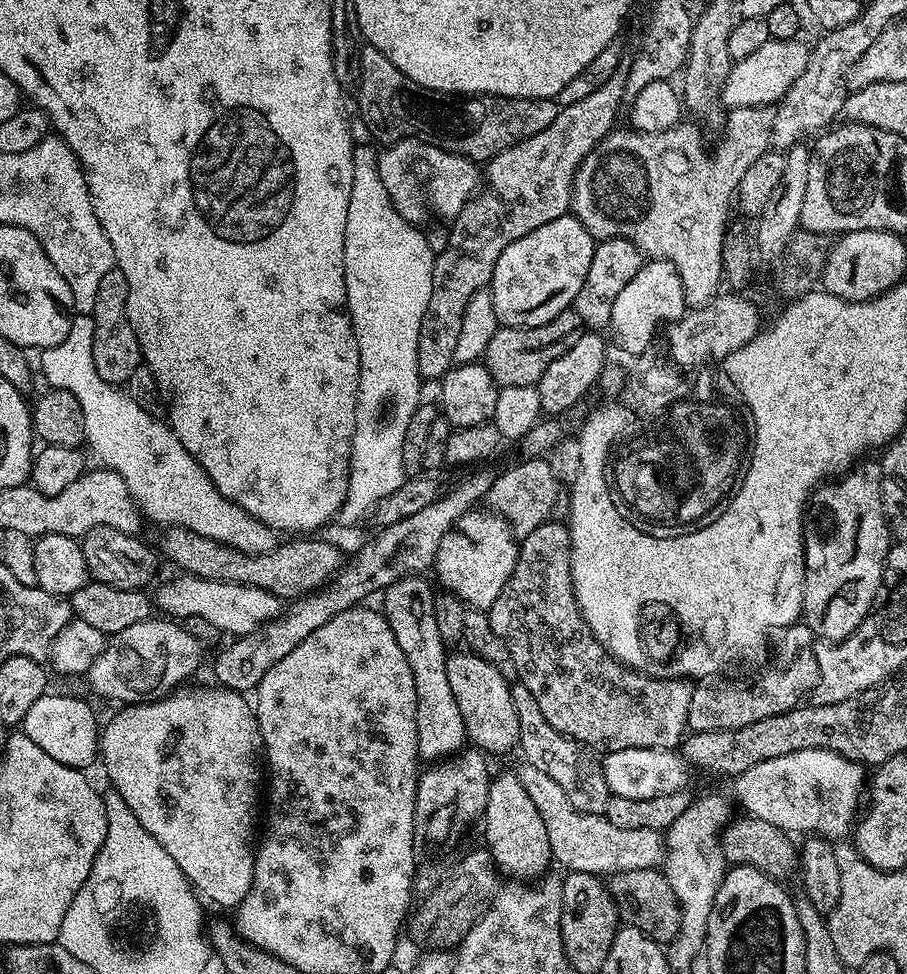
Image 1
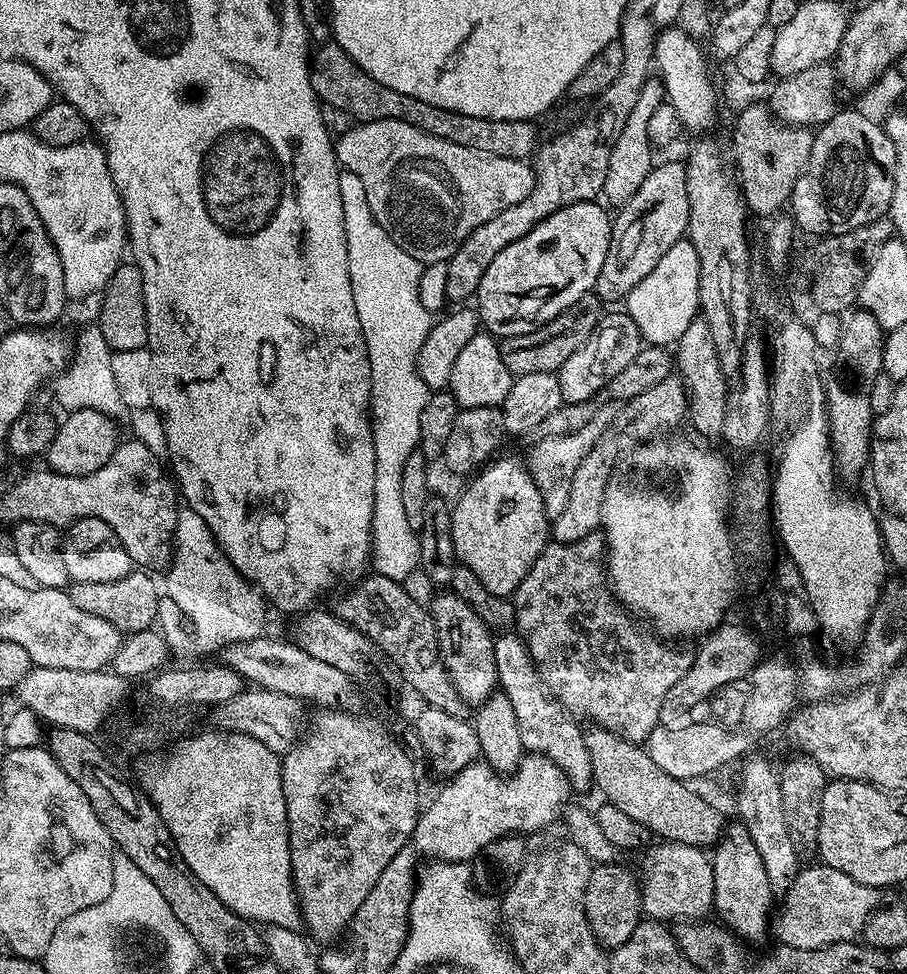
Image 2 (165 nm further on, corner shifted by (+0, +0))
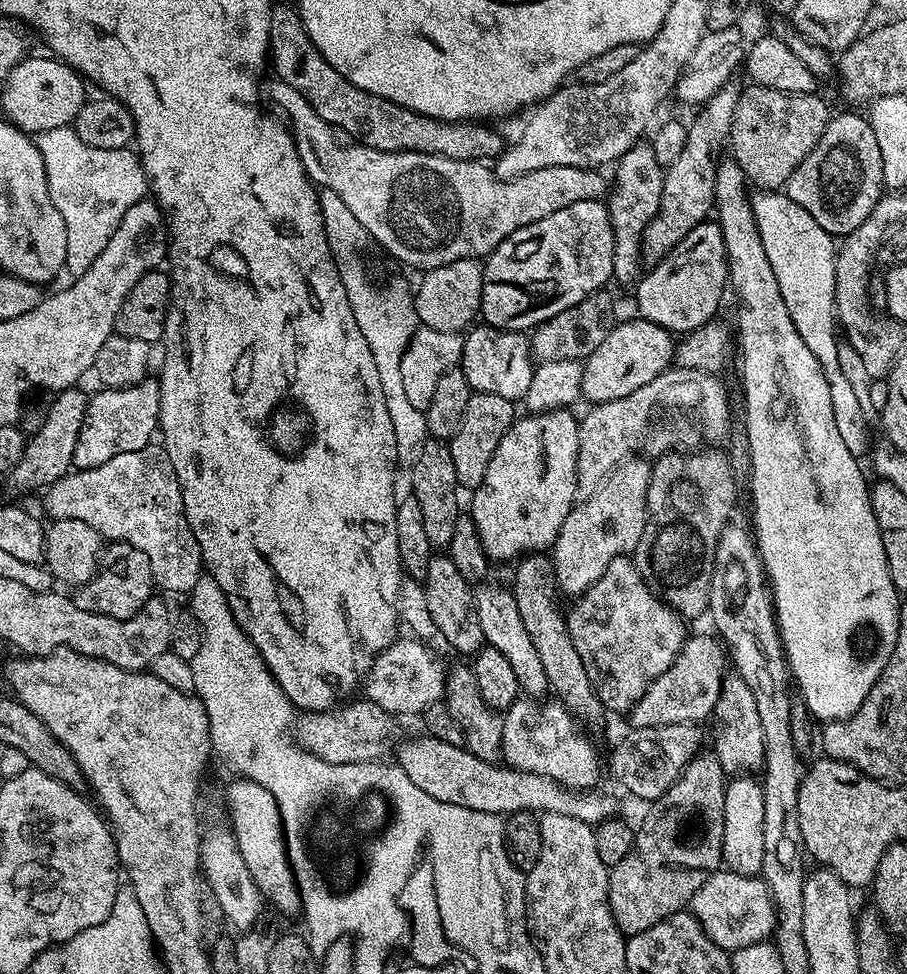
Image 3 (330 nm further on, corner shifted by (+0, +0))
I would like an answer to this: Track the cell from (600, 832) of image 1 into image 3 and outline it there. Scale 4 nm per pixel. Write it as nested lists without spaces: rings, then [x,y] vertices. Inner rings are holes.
[[[717,870],[711,873],[707,878],[701,879],[699,890],[692,895],[690,912],[704,927],[708,937],[729,954],[738,951],[742,946],[765,943],[776,930],[776,911],[772,895],[766,882],[759,875],[743,876],[727,870]]]

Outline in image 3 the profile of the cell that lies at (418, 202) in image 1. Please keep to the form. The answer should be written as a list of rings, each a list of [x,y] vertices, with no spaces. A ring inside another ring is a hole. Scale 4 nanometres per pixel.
[[[276,78],[273,79],[273,84],[270,85],[269,88],[267,85],[266,92],[267,95],[268,92],[272,95],[273,102],[284,111],[284,113],[282,113],[283,119],[296,138],[298,158],[302,158],[302,166],[306,170],[308,177],[311,178],[313,184],[325,188],[333,188],[338,194],[342,194],[342,202],[346,202],[346,206],[350,206],[350,214],[354,214],[354,218],[358,218],[358,222],[362,222],[362,226],[367,230],[369,237],[371,237],[375,243],[377,240],[394,259],[401,260],[402,263],[409,264],[412,268],[429,270],[431,268],[446,266],[448,263],[458,262],[459,260],[486,258],[507,238],[507,236],[514,234],[514,230],[518,230],[522,226],[530,226],[534,222],[538,222],[542,218],[554,214],[554,210],[566,210],[566,206],[574,206],[574,202],[600,200],[610,188],[609,181],[604,181],[603,171],[595,168],[546,166],[542,170],[534,170],[533,172],[522,174],[517,180],[499,180],[495,171],[493,171],[487,163],[479,160],[455,160],[454,158],[446,158],[438,154],[424,154],[422,152],[387,152],[386,150],[374,150],[364,144],[355,142],[349,143],[349,148],[343,148],[342,145],[335,144],[334,141],[328,140],[330,125],[316,113],[314,106],[310,106],[310,102],[306,102],[306,98],[302,98],[302,94],[298,94],[298,90],[294,90],[294,86],[290,86],[286,82],[282,82],[279,78]]]

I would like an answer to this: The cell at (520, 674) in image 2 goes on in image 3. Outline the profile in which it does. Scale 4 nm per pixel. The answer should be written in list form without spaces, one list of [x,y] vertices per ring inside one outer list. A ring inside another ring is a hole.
[[[481,583],[474,596],[484,643],[494,650],[499,650],[510,662],[515,676],[518,677],[518,686],[525,697],[543,697],[543,692],[549,691],[546,670],[542,670],[538,650],[534,650],[534,642],[530,642],[530,634],[526,634],[526,625],[522,623],[522,617],[518,614],[518,602],[514,602],[512,593],[507,587],[499,588],[496,584],[488,583]]]

